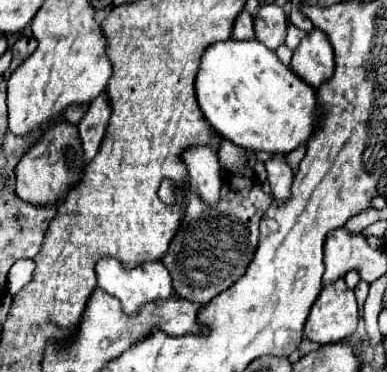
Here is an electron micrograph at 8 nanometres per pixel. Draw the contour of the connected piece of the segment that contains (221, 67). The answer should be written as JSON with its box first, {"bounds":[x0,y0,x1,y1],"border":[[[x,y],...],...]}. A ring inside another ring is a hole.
{"bounds":[196,39,316,153],"border":[[[256,39],[250,41],[222,41],[210,45],[204,51],[198,73],[196,73],[196,97],[202,109],[202,115],[210,125],[234,145],[246,151],[266,151],[266,153],[290,153],[298,145],[304,145],[316,129],[316,91],[306,85],[300,77],[296,77],[290,67],[282,65],[280,59],[272,49],[258,43]]]}

